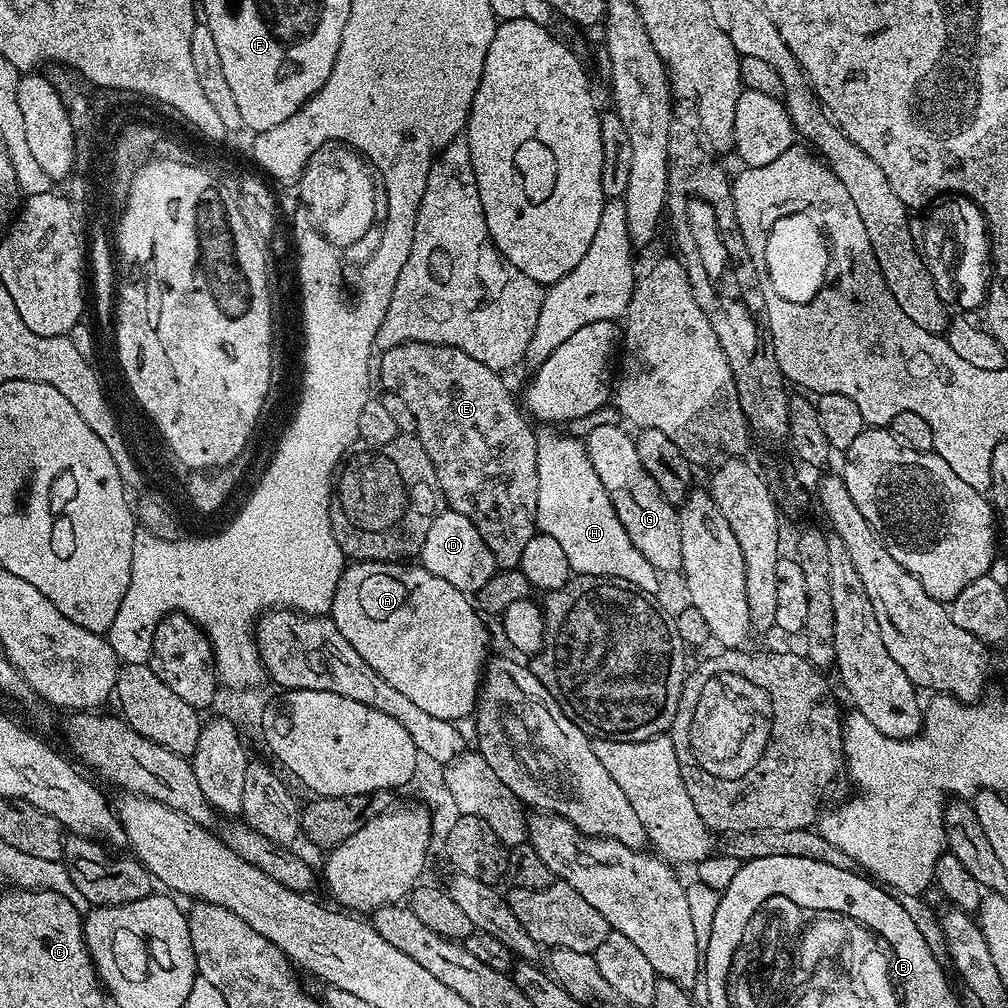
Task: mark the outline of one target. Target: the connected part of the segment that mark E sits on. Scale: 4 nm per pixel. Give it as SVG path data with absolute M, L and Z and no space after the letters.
M399 344L379 353L379 359L383 387L402 398L414 413L414 435L426 446L430 462L434 462L436 487L443 503L445 500L451 511L474 522L478 534L482 534L494 554L497 569L519 568L526 542L538 531L538 454L533 425L528 425L529 417L519 403L516 405L511 390L504 385L505 377L478 362L478 358L470 358L470 354L462 350L441 344Z

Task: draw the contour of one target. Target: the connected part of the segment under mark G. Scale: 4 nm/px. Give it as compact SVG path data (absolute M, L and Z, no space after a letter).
M600 424L590 429L586 435L588 457L637 550L656 568L657 573L679 573L683 569L683 558L677 505L663 496L658 482L646 472L646 467L642 466L638 458L638 446L633 433L627 427L624 428L616 424Z

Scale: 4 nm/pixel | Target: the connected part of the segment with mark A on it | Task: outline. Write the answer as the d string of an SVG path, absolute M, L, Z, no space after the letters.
M382 560L349 563L341 572L334 590L330 618L338 626L342 638L358 650L362 662L386 678L394 690L410 698L410 702L416 703L421 710L434 714L434 718L461 722L476 711L476 697L480 694L486 661L490 656L488 632L469 593L450 586L450 582L438 578L438 574L430 574L430 570L413 564Z

